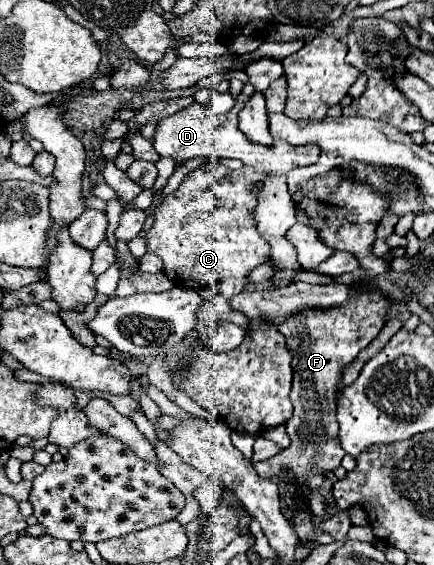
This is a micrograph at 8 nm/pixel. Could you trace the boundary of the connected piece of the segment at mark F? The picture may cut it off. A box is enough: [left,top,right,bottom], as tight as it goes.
[254,275,392,491]

